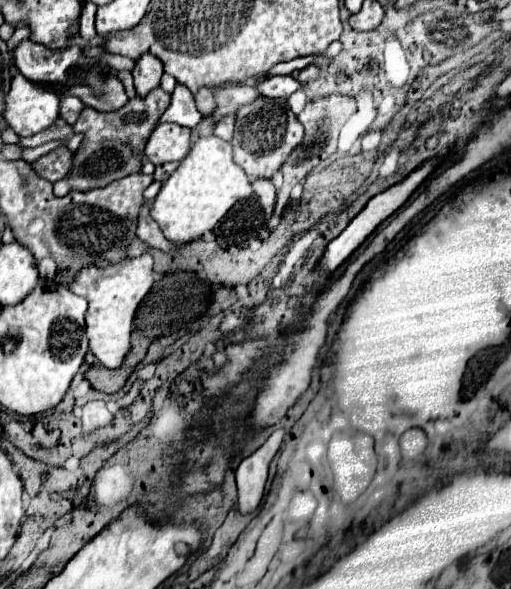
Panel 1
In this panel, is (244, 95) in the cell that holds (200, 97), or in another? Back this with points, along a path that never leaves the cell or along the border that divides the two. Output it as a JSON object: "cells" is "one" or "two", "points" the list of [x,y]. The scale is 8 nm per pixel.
{"cells":"two","points":[[206,119],[215,111],[215,97],[212,89]]}

